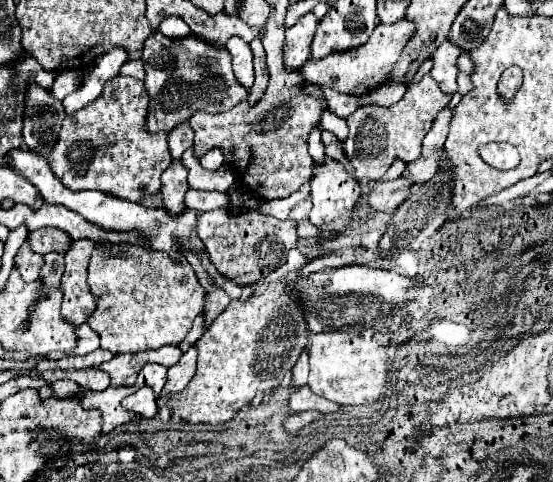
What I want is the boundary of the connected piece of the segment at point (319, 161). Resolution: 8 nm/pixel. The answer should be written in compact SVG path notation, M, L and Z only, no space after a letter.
M315 129L309 135L309 155L315 161L315 165L323 165L325 161L325 151L323 151L323 141L321 141L321 129Z

